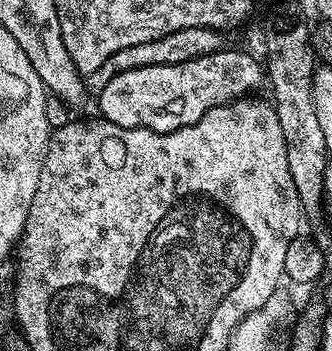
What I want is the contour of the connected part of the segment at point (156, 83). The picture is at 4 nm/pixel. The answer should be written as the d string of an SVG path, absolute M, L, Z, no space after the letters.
M231 46L190 62L178 62L174 66L142 66L114 74L106 86L98 93L100 100L99 115L123 128L149 128L155 132L173 132L182 126L190 126L210 110L223 104L233 104L235 100L251 97L266 84L266 68L248 52L239 52Z

